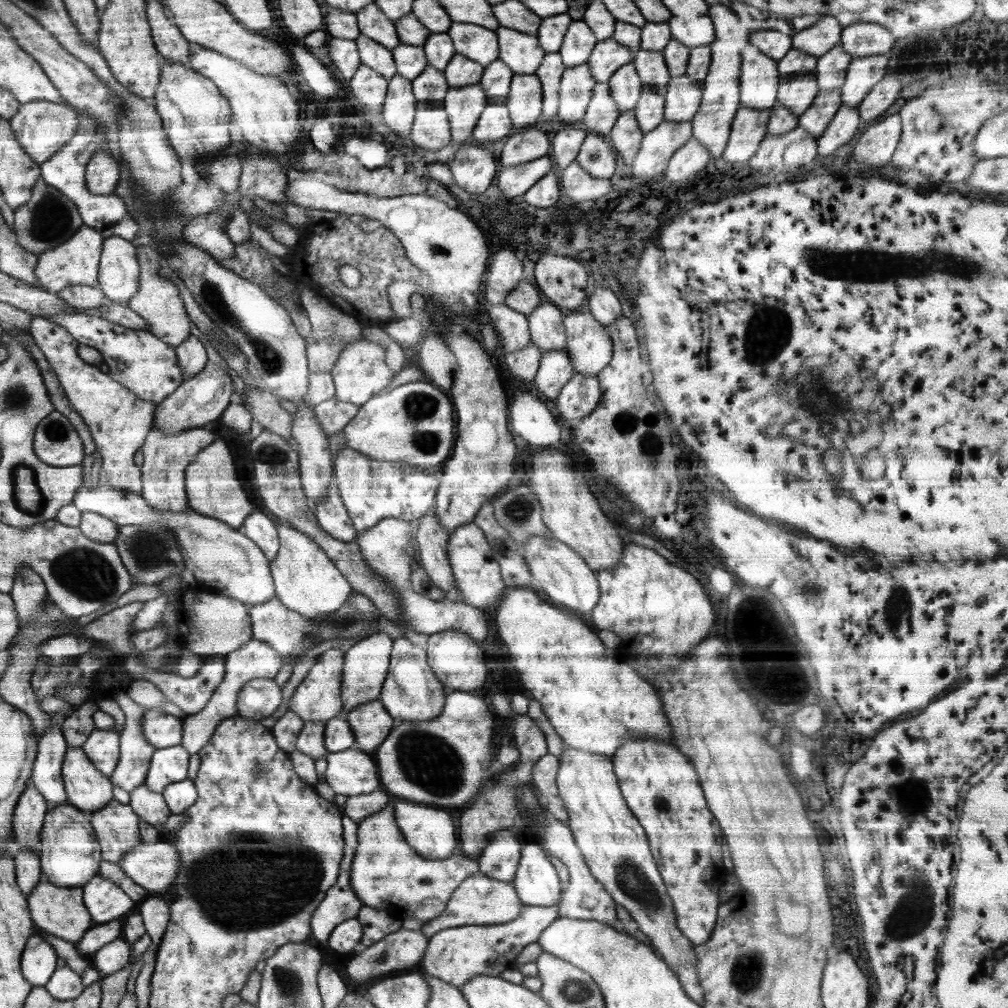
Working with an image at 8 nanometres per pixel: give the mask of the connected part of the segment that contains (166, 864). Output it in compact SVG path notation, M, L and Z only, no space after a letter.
M160 837L154 843L141 843L119 863L124 874L150 894L172 888L181 869L177 848Z

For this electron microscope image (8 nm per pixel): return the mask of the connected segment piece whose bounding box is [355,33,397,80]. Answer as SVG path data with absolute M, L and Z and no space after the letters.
M360 33L355 38L361 64L365 64L376 70L384 78L390 80L397 73L397 66L391 50L382 46L379 42L372 41L371 38Z

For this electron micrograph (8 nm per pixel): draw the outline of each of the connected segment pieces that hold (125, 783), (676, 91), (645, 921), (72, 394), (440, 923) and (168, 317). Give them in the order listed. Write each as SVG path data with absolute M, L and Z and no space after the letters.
M126 692L113 698L124 711L125 725L121 733L121 760L114 773L108 777L113 784L129 793L144 784L157 748L145 738L145 706L134 702Z
M682 75L669 80L664 105L664 120L684 122L691 121L701 107L701 83Z
M564 744L559 761L556 784L558 794L568 811L566 824L572 831L576 845L580 849L580 853L583 854L592 876L604 886L616 904L623 906L633 916L638 928L650 939L651 947L677 974L684 992L700 1006L703 1006L704 989L699 983L698 973L695 969L696 953L694 953L693 943L677 927L673 902L667 893L658 865L650 851L648 837L622 796L613 770L613 762L604 755L587 753L585 750L578 750L566 744Z
M35 316L31 320L28 334L54 370L69 402L90 429L96 450L102 455L102 482L110 487L141 494L141 467L134 463L134 454L154 426L157 404L136 398L134 392L103 374L98 365L84 363L77 354L79 343L59 324Z
M480 872L466 878L458 889L454 890L446 908L435 919L424 923L421 931L427 939L441 930L456 926L470 925L494 925L510 922L522 912L523 902L520 902L514 886L510 882L500 882L494 878L488 878Z
M140 245L137 246L136 252L139 262L139 287L132 295L132 298L127 300L127 307L139 314L148 323L150 333L153 336L156 336L161 342L176 348L188 336L191 336L190 328L192 328L179 288L172 281L159 275L163 261L154 248Z

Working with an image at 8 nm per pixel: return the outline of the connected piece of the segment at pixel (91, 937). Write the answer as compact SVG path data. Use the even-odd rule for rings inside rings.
M118 917L89 930L81 940L78 940L78 948L76 947L78 954L90 958L98 950L101 950L102 946L121 937L124 920L124 917Z

